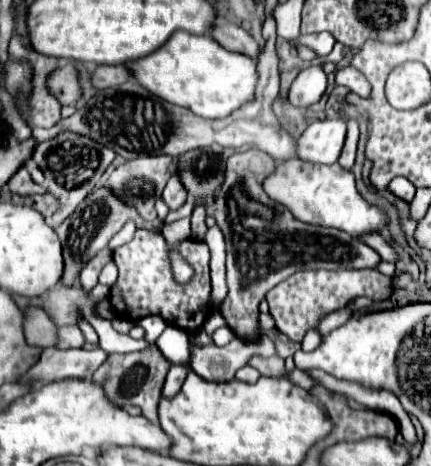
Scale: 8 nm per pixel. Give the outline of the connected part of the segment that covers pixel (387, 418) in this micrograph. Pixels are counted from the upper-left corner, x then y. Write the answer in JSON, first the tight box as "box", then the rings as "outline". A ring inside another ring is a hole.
{"box":[310,386,398,446],"outline":[[[314,386],[310,394],[316,394],[320,402],[324,402],[328,416],[332,420],[332,432],[326,440],[318,442],[316,446],[332,446],[340,440],[364,440],[372,436],[382,436],[394,440],[398,434],[396,420],[386,412],[376,410],[352,410],[344,394],[332,392],[324,386]]]}

